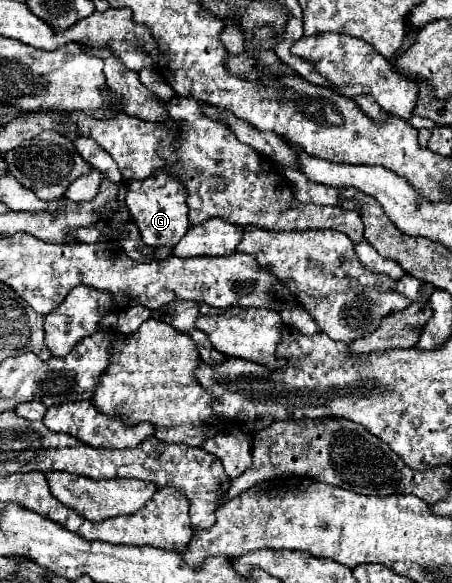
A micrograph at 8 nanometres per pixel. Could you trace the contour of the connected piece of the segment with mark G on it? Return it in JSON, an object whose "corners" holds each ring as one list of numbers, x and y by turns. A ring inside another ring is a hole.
{"corners":[[164,169,154,173,148,179,142,181,132,181,128,183,128,195,126,195,126,205,132,213,134,223,140,229,142,241,152,247,166,247,166,245,176,245,186,229,190,227,188,221,188,207,186,207,186,193,182,191,180,183,174,181,172,175,168,175]]}

